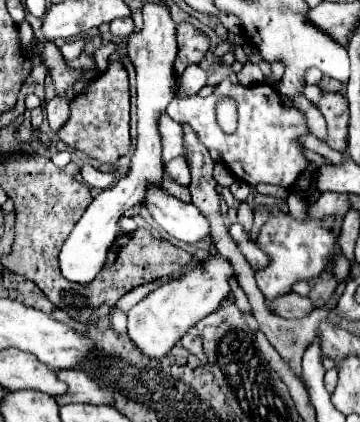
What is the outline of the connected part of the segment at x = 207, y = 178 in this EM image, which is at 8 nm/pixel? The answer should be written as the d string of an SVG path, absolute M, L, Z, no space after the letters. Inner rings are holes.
M182 123L182 129L184 129L184 151L186 151L188 167L192 173L192 181L190 181L192 203L194 205L220 205L218 193L216 193L216 181L212 177L214 161L208 149L198 139L198 135L190 129L190 125Z

